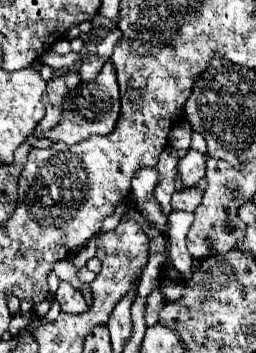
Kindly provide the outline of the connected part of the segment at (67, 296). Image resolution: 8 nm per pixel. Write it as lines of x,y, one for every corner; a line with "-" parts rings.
68,282
60,284
60,288
56,292
56,302
60,302
62,312
66,312
66,314
82,314
88,308
84,296
78,290
74,290

